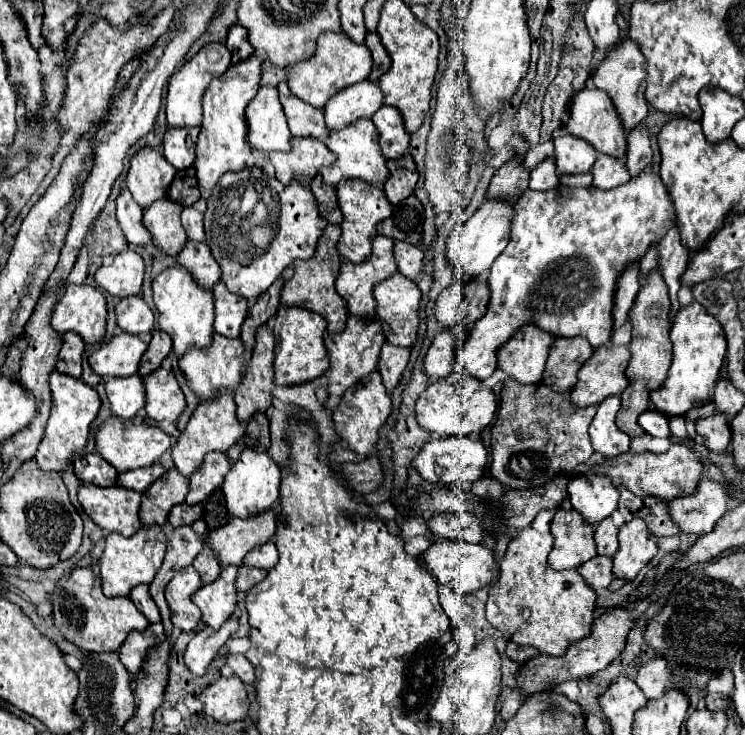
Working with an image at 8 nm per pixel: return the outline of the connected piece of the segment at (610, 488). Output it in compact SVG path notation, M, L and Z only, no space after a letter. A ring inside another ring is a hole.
M581 474L579 478L571 478L567 492L573 508L589 524L597 524L611 516L619 500L619 492L611 478L603 478L601 474Z

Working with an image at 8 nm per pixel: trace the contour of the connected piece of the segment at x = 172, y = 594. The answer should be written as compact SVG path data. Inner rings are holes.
M187 566L175 574L175 578L165 588L165 598L171 610L171 622L175 630L193 632L201 622L199 608L191 602L195 590L203 586L199 572L193 566Z

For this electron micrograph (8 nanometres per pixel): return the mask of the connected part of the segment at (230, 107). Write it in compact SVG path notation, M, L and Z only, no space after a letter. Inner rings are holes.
M235 24L227 34L227 50L231 50L233 66L227 68L227 74L215 78L207 92L203 94L203 124L197 140L197 158L195 170L199 180L201 198L209 198L211 190L219 186L219 178L227 172L239 172L249 168L263 168L269 164L269 154L255 150L247 142L247 118L245 108L255 98L261 80L261 60L253 54L253 46L247 40L247 28ZM251 56L251 58L249 58Z

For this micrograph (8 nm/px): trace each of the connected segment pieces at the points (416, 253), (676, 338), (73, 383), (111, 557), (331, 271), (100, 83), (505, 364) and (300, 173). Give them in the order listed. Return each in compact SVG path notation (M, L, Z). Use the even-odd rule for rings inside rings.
M395 242L395 262L397 268L403 276L407 276L409 280L415 280L423 268L423 250L407 244L407 242Z
M691 302L689 306L681 308L681 310L677 312L677 316L673 318L673 326L671 326L671 342L673 342L673 364L671 364L671 368L669 368L669 376L667 376L665 384L663 384L659 390L655 390L655 392L651 394L651 402L655 404L655 408L657 408L657 410L647 410L647 412L643 412L643 414L639 416L639 424L641 424L641 428L643 428L647 434L657 436L657 438L669 438L669 436L671 436L671 430L669 430L669 416L683 416L683 414L687 414L689 410L693 410L693 408L689 408L689 406L703 404L703 402L709 402L709 400L711 400L713 390L715 390L715 384L717 384L717 380L719 380L719 372L721 372L723 360L725 360L725 352L727 352L727 340L725 340L725 334L723 334L723 326L717 322L717 318L715 318L715 316L707 314L707 310L703 310L703 306L701 306L701 304L697 304L697 302Z
M53 372L49 382L51 382L51 394L53 394L53 408L51 408L51 416L49 416L49 422L45 428L45 436L35 454L35 460L41 470L63 472L67 468L71 456L77 450L83 450L87 446L89 428L91 428L91 422L99 414L101 398L91 386L83 384L83 380L75 380L67 374Z
M151 526L141 528L139 534L133 534L129 538L121 534L109 534L105 538L105 552L101 558L101 580L103 580L103 594L105 596L129 596L133 586L139 584L151 584L155 574L159 572L159 566L165 558L165 546L167 538L163 534L163 528Z
M329 224L323 232L323 236L319 238L315 256L311 260L295 260L295 274L293 278L285 284L283 292L281 292L281 300L287 306L303 306L307 310L315 310L319 312L327 322L329 322L329 332L343 332L345 330L345 322L347 322L347 302L337 294L335 290L335 280L341 268L341 258L337 252L337 242L341 236L341 228Z
M169 6L159 16L155 16L155 20L151 24L131 26L125 30L111 30L111 26L105 20L97 20L87 30L81 44L77 46L75 58L71 60L71 68L67 74L67 96L65 96L63 108L57 116L57 120L61 122L61 126L65 130L75 130L75 134L81 136L83 132L89 130L89 126L97 118L101 118L105 114L107 98L111 96L111 92L115 88L119 70L135 56L135 52L155 44L155 40L167 32L167 28L173 20L173 12L175 10Z
M527 324L499 348L499 368L521 384L537 384L543 380L551 342L551 334Z
M293 138L291 144L291 152L271 152L271 164L275 166L277 180L285 186L295 180L309 186L321 168L335 162L335 154L331 154L321 140Z

